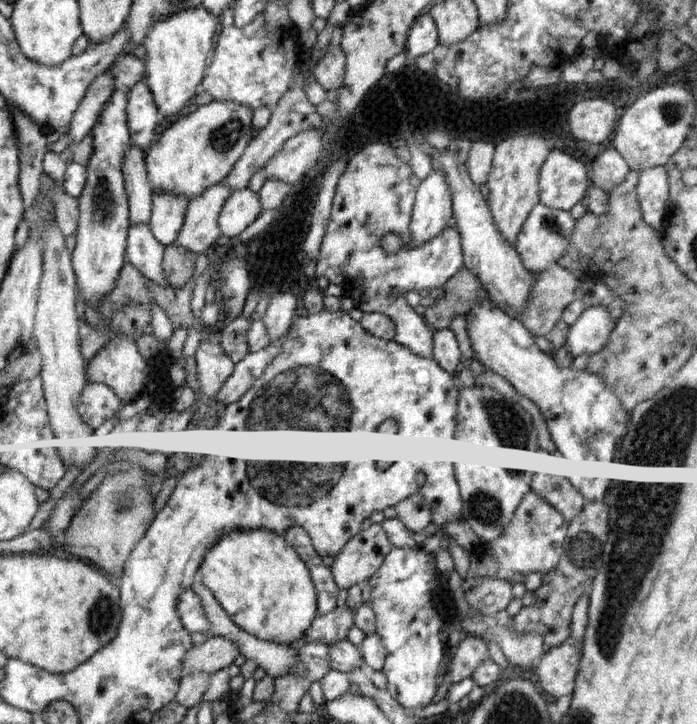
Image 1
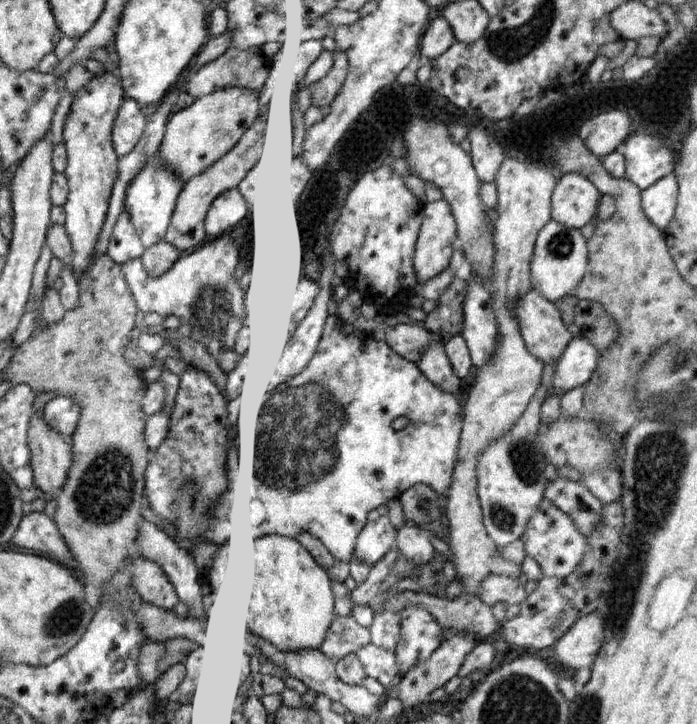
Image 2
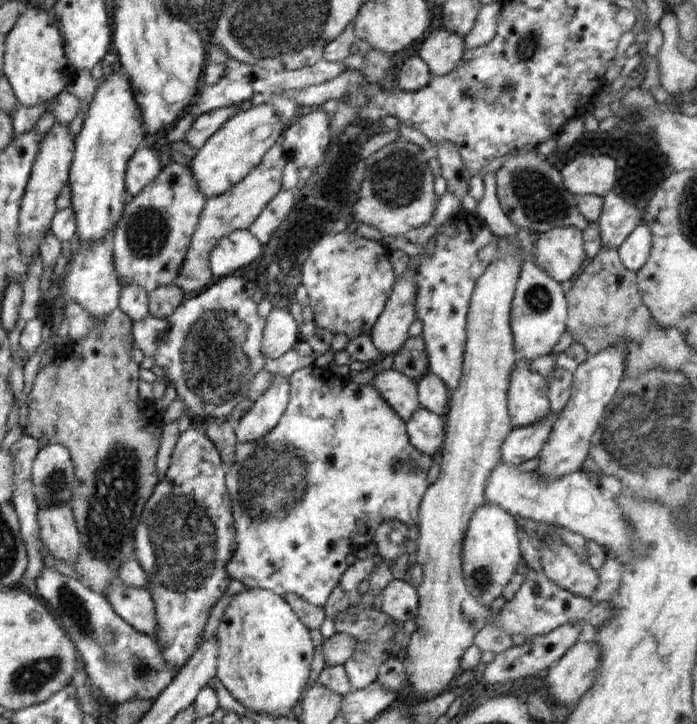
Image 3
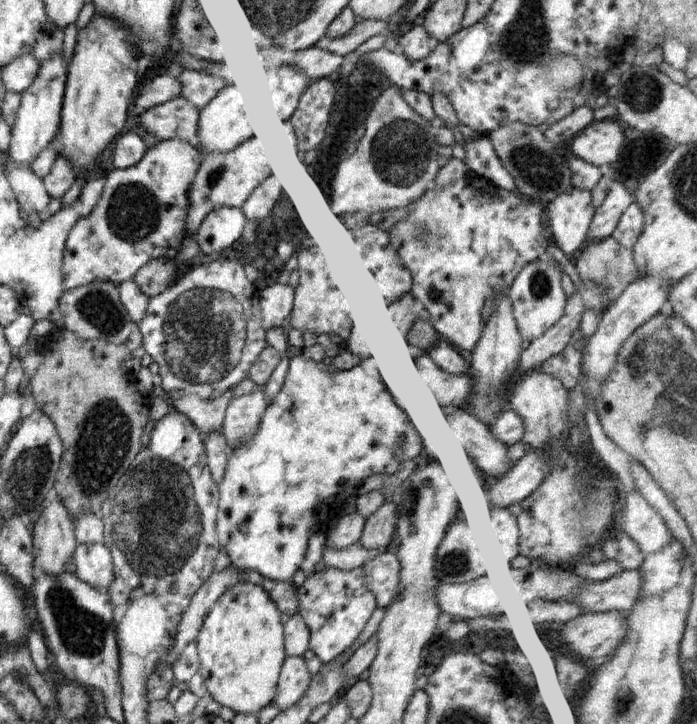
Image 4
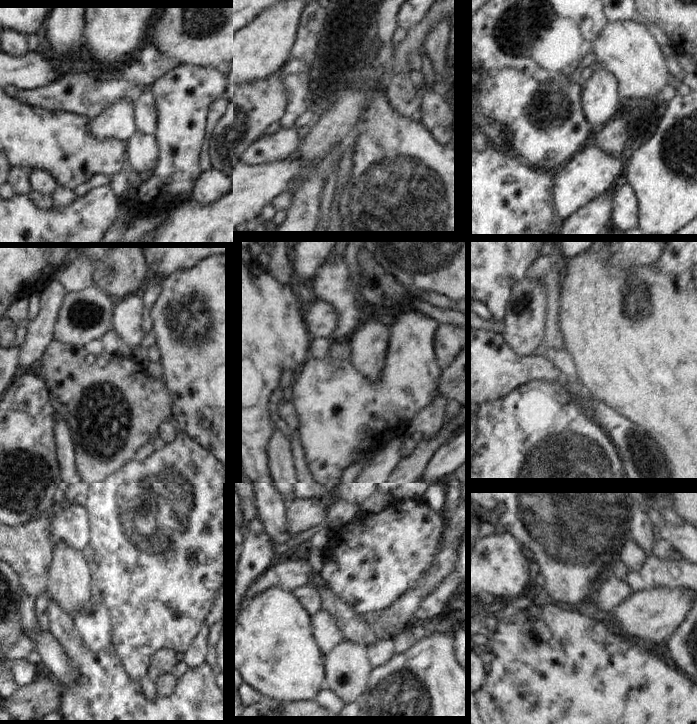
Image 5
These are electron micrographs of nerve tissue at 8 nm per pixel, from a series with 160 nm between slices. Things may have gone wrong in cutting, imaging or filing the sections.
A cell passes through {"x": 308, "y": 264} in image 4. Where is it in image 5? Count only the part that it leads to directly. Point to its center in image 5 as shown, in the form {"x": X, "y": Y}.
{"x": 333, "y": 287}

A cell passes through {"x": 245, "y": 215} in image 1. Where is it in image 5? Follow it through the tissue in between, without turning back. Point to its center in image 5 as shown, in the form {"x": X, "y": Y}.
{"x": 212, "y": 185}

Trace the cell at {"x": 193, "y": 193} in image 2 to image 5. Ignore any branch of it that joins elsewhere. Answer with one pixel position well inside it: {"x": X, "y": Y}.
{"x": 239, "y": 113}

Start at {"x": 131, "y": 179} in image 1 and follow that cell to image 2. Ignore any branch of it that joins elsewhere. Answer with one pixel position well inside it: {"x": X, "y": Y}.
{"x": 125, "y": 245}

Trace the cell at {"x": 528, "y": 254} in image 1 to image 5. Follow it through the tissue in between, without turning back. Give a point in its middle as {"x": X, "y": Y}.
{"x": 524, "y": 331}

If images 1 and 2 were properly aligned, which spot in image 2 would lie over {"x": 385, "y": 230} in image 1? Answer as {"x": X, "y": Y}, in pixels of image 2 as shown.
{"x": 402, "y": 239}

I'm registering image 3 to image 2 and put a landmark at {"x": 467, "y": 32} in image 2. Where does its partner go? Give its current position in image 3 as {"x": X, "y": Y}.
{"x": 448, "y": 76}

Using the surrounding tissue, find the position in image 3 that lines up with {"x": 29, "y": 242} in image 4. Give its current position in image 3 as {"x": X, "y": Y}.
{"x": 38, "y": 267}

